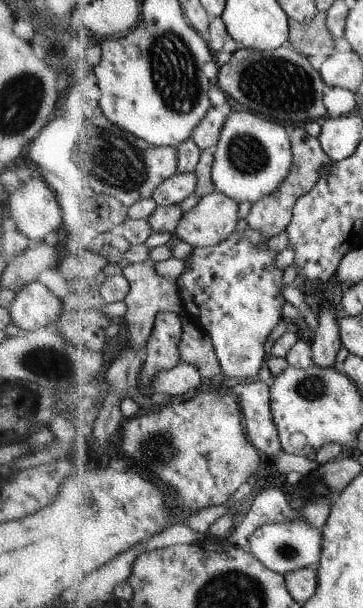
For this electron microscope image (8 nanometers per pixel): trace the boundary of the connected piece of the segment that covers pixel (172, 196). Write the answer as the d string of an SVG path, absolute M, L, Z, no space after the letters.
M197 172L178 173L176 176L165 180L153 196L159 206L182 204L197 192L199 178Z

